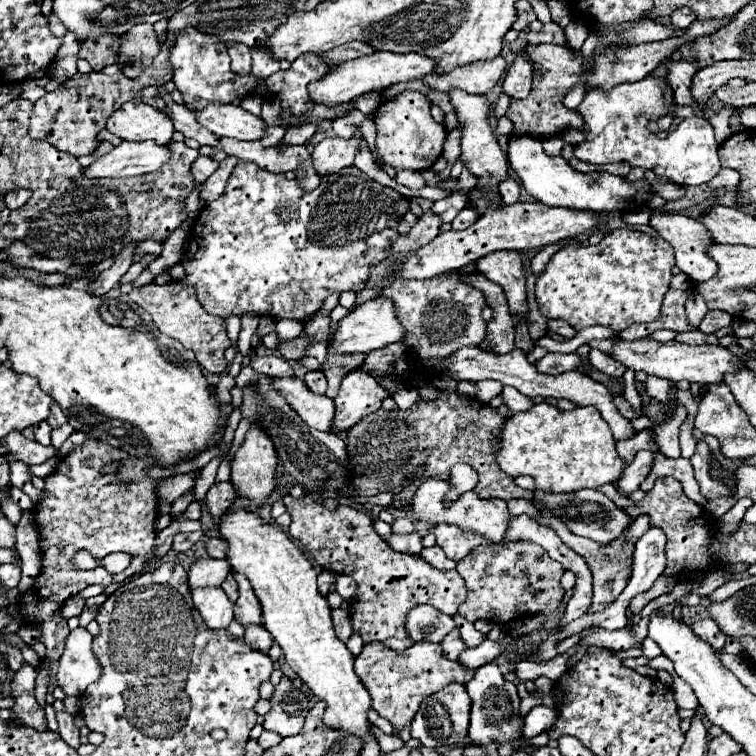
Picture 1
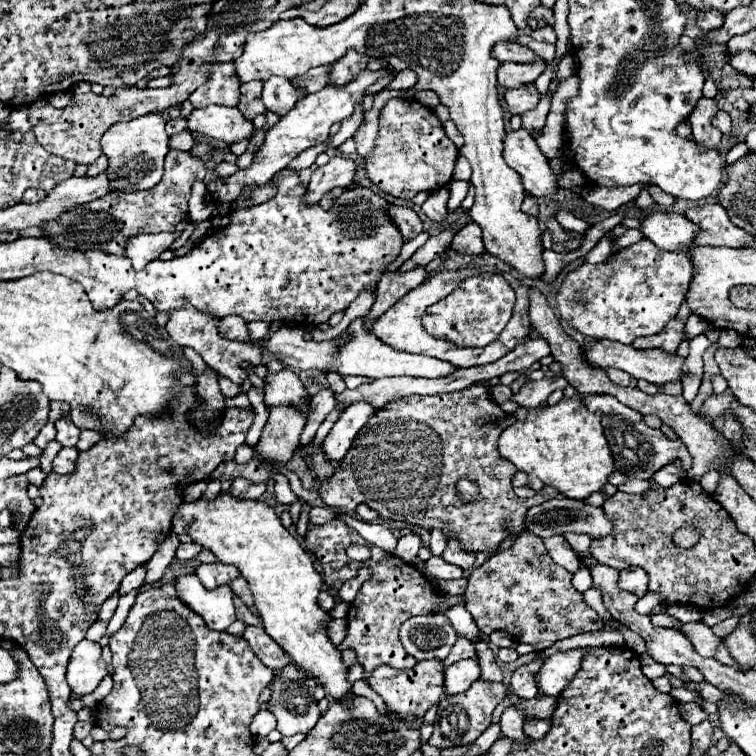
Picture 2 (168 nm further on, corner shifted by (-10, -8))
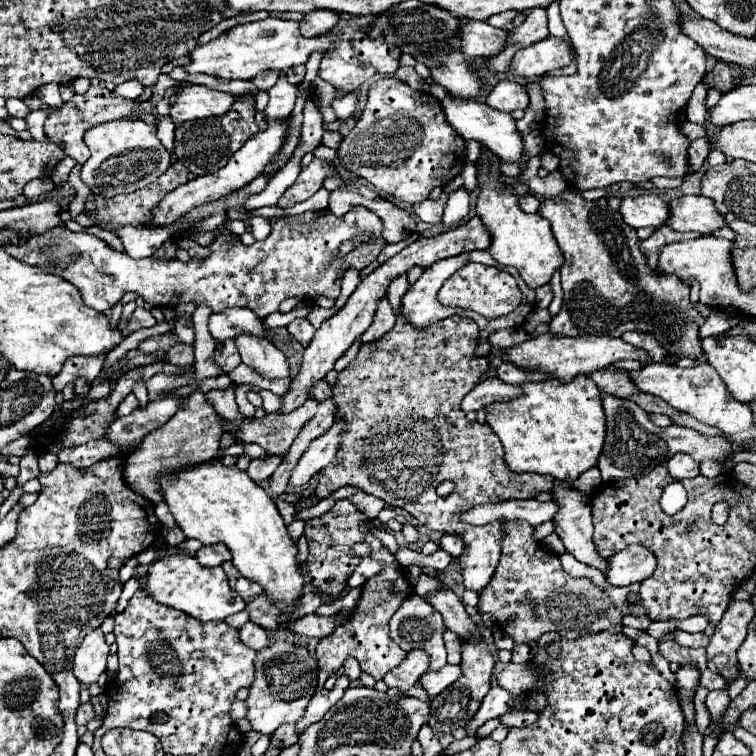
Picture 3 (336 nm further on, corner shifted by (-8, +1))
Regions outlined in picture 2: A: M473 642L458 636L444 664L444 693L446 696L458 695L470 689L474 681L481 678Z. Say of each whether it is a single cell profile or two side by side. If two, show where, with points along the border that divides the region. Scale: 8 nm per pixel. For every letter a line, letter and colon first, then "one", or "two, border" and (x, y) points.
A: two, border (474, 658), (459, 660), (444, 667)

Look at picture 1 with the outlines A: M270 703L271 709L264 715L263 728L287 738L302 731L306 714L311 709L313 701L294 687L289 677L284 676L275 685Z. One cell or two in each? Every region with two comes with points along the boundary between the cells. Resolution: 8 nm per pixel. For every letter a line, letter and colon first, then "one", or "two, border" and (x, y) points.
A: one

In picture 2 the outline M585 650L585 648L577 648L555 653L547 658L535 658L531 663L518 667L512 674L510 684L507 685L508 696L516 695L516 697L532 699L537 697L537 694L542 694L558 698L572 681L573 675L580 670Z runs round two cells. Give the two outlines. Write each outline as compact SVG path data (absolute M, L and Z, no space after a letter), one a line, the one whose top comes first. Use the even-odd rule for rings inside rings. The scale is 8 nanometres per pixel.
M577 648L566 652L555 653L545 658L540 668L537 668L533 674L533 680L536 683L535 688L537 688L538 694L558 698L560 693L564 691L566 686L572 681L573 675L580 670L580 664L584 657L585 650L585 648Z
M535 658L531 663L520 666L512 674L510 684L507 685L508 696L516 695L524 699L537 697L538 691L533 680L533 674L540 668L545 658Z

